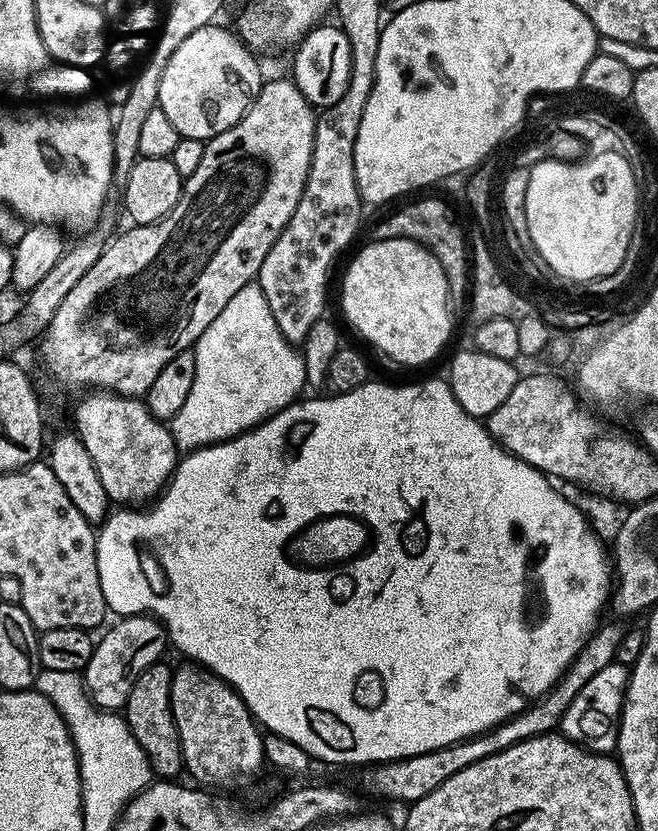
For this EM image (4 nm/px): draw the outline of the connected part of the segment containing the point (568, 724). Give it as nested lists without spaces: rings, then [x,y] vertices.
[[[614,663],[598,670],[582,690],[578,690],[578,698],[570,702],[570,710],[562,718],[559,731],[567,740],[582,741],[583,747],[590,752],[612,754],[616,752],[616,735],[620,729],[620,715],[624,709],[624,695],[628,689],[627,664]]]

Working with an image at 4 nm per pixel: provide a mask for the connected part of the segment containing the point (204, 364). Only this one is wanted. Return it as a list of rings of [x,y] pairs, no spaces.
[[[256,282],[242,286],[242,290],[226,302],[222,314],[218,314],[218,318],[214,318],[214,322],[210,322],[210,326],[206,326],[204,333],[196,339],[194,351],[194,386],[190,386],[190,394],[186,394],[182,410],[178,410],[176,417],[170,421],[172,437],[180,450],[205,448],[223,440],[233,440],[235,436],[249,432],[263,420],[297,403],[301,395],[299,392],[306,388],[303,355],[297,345],[289,342],[278,330],[278,322],[274,322],[274,314],[270,314],[270,302],[266,302],[266,294],[262,294]]]

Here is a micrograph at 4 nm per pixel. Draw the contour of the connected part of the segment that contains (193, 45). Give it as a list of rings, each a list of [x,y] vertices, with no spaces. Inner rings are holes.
[[[213,22],[207,24],[202,30],[194,30],[194,34],[190,34],[190,38],[186,38],[186,42],[182,42],[182,46],[178,46],[178,50],[174,52],[170,58],[170,62],[166,64],[166,70],[162,74],[162,86],[158,86],[158,98],[160,99],[159,107],[166,114],[166,118],[170,118],[170,122],[174,122],[174,130],[180,132],[183,138],[194,138],[195,140],[203,140],[205,142],[213,140],[218,134],[222,134],[226,130],[230,130],[230,126],[234,126],[248,112],[248,107],[256,100],[262,87],[262,79],[260,80],[260,64],[255,60],[253,49],[249,48],[235,31],[227,32],[224,28],[219,28],[219,23]]]

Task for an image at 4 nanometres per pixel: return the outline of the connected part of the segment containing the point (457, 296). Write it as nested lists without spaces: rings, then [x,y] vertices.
[[[416,200],[397,212],[392,212],[370,234],[372,240],[413,240],[420,244],[438,262],[442,262],[442,270],[448,283],[448,311],[453,314],[462,313],[466,308],[466,297],[470,292],[470,244],[464,241],[464,232],[456,225],[452,212],[444,200]]]

